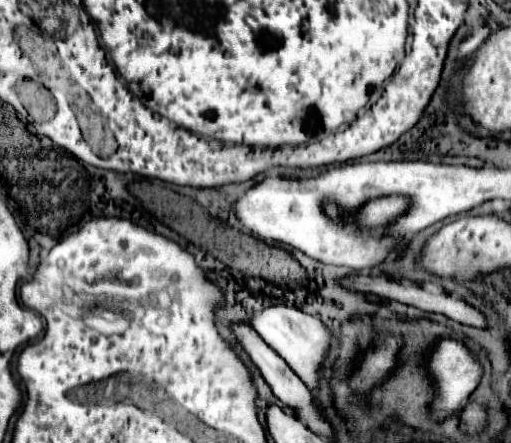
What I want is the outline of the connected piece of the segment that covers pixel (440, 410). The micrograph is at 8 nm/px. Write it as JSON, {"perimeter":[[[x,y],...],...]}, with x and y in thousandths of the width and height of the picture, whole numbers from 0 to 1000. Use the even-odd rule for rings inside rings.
{"perimeter":[[[865,763],[853,777],[849,795],[841,795],[838,840],[849,849],[849,867],[853,867],[853,880],[857,880],[857,907],[849,912],[849,948],[869,948],[885,930],[892,930],[904,916],[904,907],[920,894],[920,885],[935,871],[939,844],[943,844],[943,835],[935,826],[935,817],[928,813],[924,795],[904,772],[877,767],[877,763]]]}

